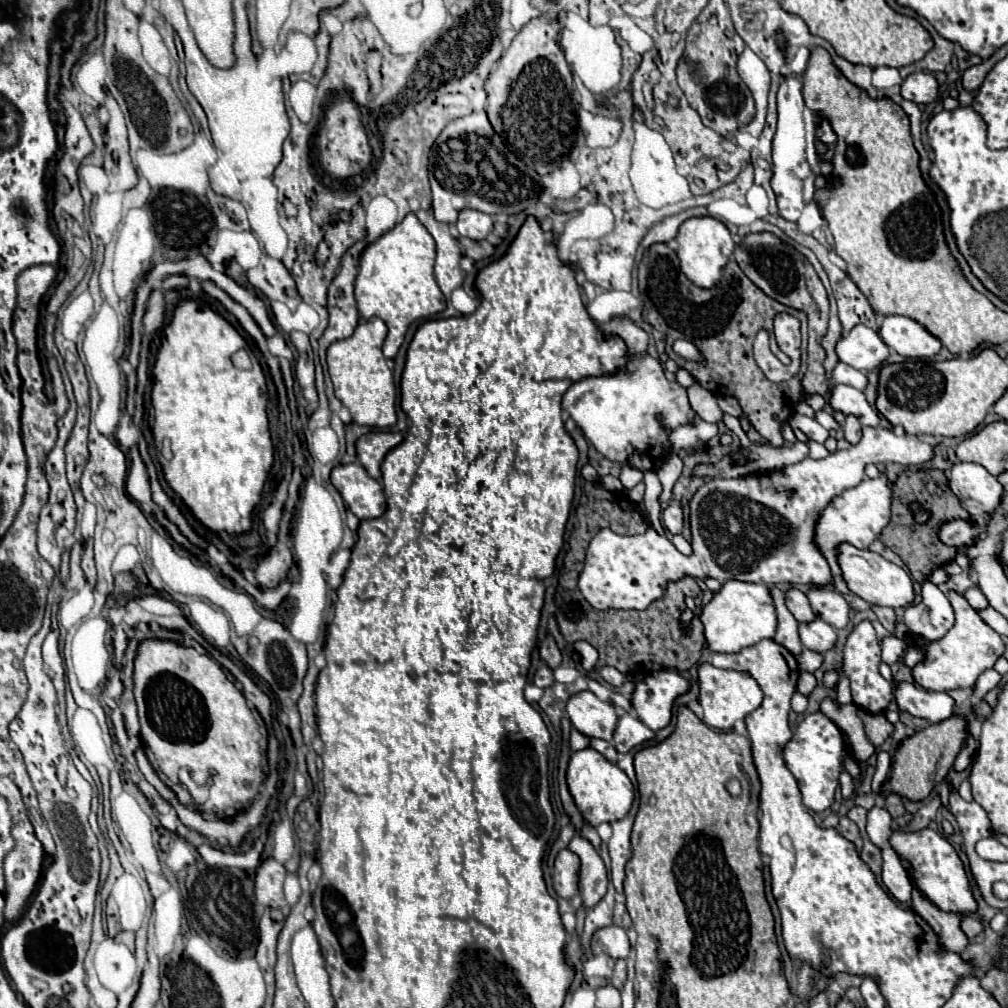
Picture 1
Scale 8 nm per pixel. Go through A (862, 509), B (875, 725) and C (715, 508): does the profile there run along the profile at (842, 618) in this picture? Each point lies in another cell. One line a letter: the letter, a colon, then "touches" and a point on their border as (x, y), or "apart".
A: touches (837, 590)
B: apart
C: touches (822, 586)

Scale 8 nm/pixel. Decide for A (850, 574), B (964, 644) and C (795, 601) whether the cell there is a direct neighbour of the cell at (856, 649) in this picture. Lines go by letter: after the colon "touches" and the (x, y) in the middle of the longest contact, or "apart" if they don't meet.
A: apart
B: apart
C: apart

